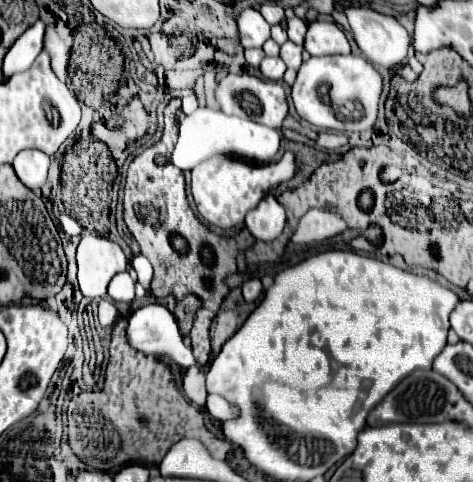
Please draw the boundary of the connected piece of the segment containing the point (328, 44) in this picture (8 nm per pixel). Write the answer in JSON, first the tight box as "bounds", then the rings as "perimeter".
{"bounds":[304,21,350,55],"perimeter":[[[314,21],[308,27],[304,49],[310,55],[336,55],[336,53],[350,53],[350,43],[342,29],[338,29],[336,23],[326,21]]]}

